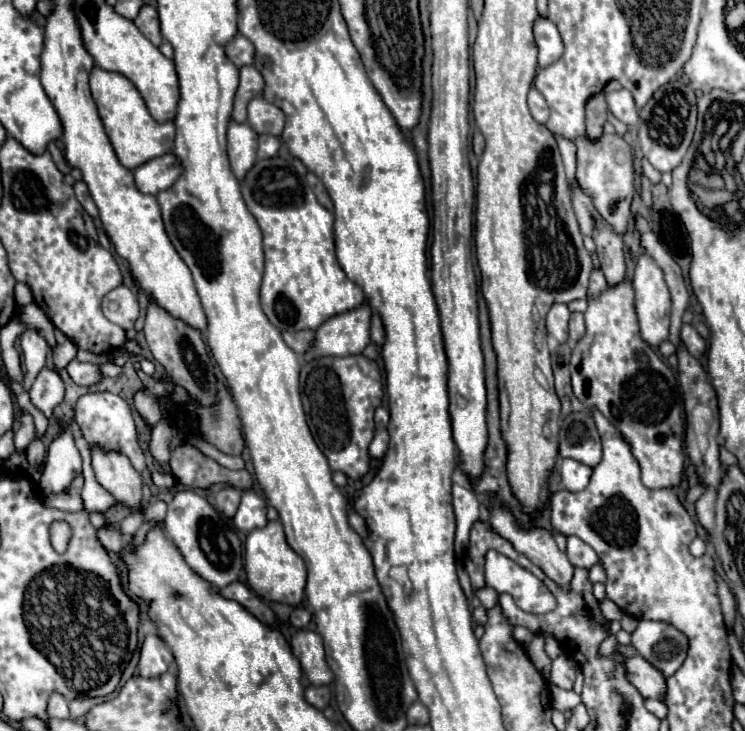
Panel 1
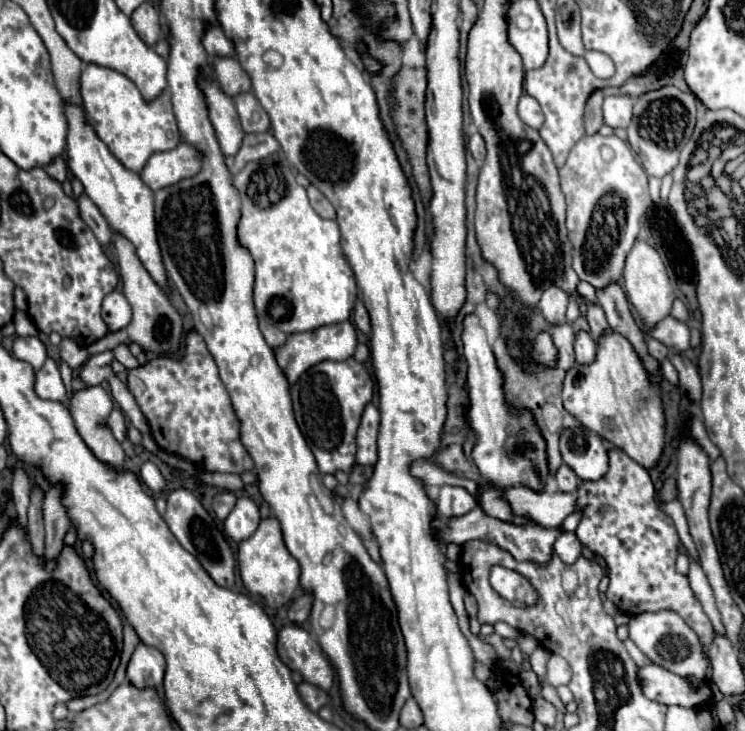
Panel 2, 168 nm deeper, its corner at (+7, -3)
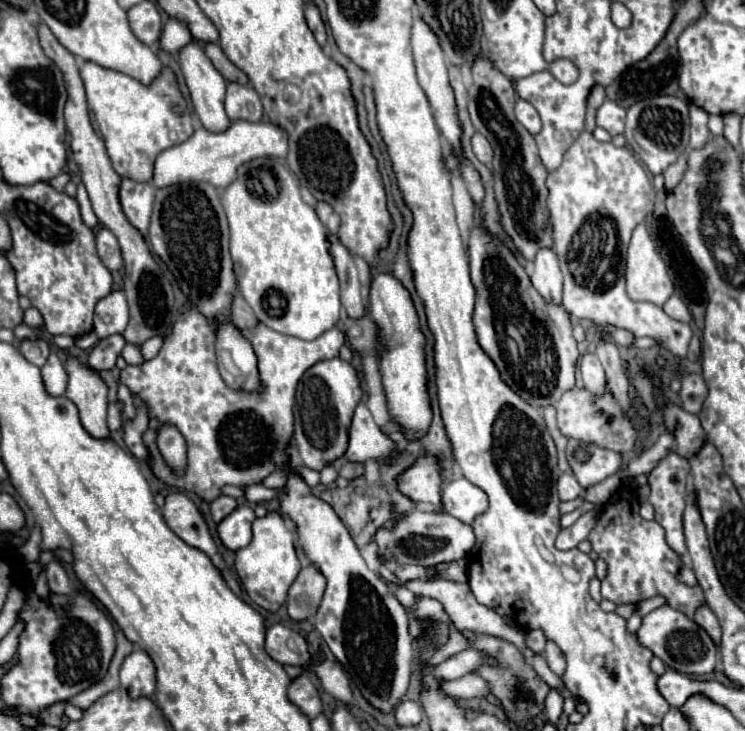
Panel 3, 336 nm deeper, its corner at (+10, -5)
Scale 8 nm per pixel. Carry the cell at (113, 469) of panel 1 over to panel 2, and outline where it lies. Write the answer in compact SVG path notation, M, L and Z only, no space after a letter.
M87 387L79 393L73 393L73 399L71 399L71 415L75 419L75 427L81 435L81 439L85 441L85 445L91 449L91 453L105 465L109 465L111 469L115 471L123 471L125 469L125 453L121 449L121 445L115 441L115 437L111 435L111 431L107 429L105 425L105 419L107 415L111 413L113 409L113 401L111 401L111 395L103 389L103 387Z

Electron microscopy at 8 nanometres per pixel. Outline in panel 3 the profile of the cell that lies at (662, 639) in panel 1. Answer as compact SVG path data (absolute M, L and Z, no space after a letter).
M670 605L658 607L644 617L642 627L638 629L638 639L656 657L660 657L666 667L676 669L680 673L706 675L706 673L714 671L716 661L718 661L718 647L714 645L710 635L694 619L672 609Z

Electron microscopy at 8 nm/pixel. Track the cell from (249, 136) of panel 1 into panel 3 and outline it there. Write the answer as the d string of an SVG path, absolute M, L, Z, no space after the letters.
M190 41L188 45L184 45L180 51L178 51L178 65L184 73L184 79L186 79L186 85L188 85L188 91L190 91L190 99L192 99L192 105L196 109L196 115L200 117L200 123L210 129L210 131L222 131L230 125L230 119L226 117L226 111L224 111L224 95L226 95L226 79L214 69L212 61L206 57L202 45L198 41Z

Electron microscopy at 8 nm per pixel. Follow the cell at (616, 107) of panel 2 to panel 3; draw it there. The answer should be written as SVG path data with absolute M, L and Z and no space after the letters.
M606 99L596 113L596 125L606 129L612 137L624 133L624 121L626 121L626 109L610 99Z

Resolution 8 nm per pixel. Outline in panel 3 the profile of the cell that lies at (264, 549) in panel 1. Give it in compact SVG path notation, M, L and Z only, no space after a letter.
M270 511L266 517L254 521L252 543L236 551L236 571L242 581L242 587L256 605L268 611L278 611L284 605L288 587L300 573L300 561L296 555L294 531L280 513Z

